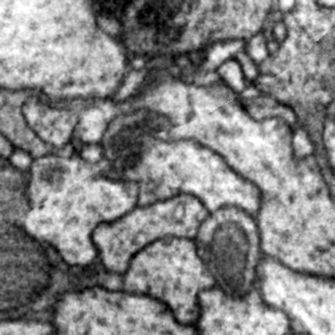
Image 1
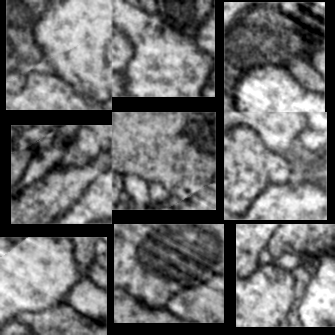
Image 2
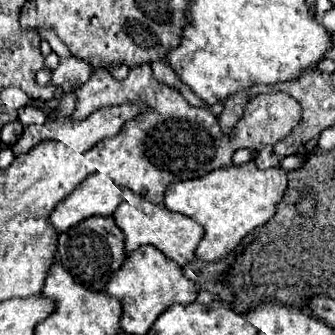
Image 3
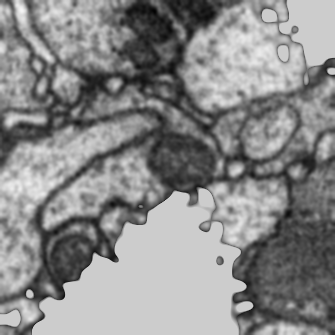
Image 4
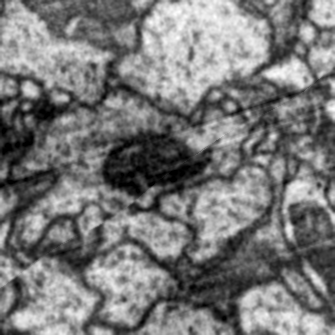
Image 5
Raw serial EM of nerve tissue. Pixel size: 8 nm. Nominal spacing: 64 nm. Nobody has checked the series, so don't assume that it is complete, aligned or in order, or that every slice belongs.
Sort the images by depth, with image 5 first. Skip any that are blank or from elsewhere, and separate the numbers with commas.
5, 2, 3, 4, 1

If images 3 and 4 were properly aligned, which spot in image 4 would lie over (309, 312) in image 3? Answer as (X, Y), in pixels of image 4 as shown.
(313, 318)

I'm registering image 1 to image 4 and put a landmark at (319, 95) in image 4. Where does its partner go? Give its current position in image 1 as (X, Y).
(0, 83)

